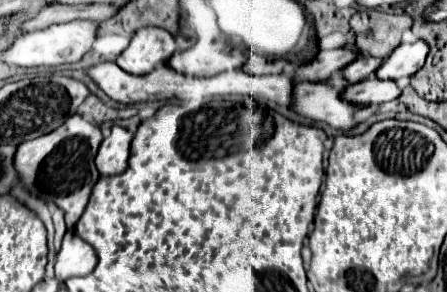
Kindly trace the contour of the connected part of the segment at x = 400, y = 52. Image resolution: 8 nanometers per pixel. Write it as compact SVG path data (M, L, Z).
M415 41L415 43L401 43L387 59L385 63L377 69L379 79L391 79L391 81L403 81L415 75L429 53L429 45L425 41Z

